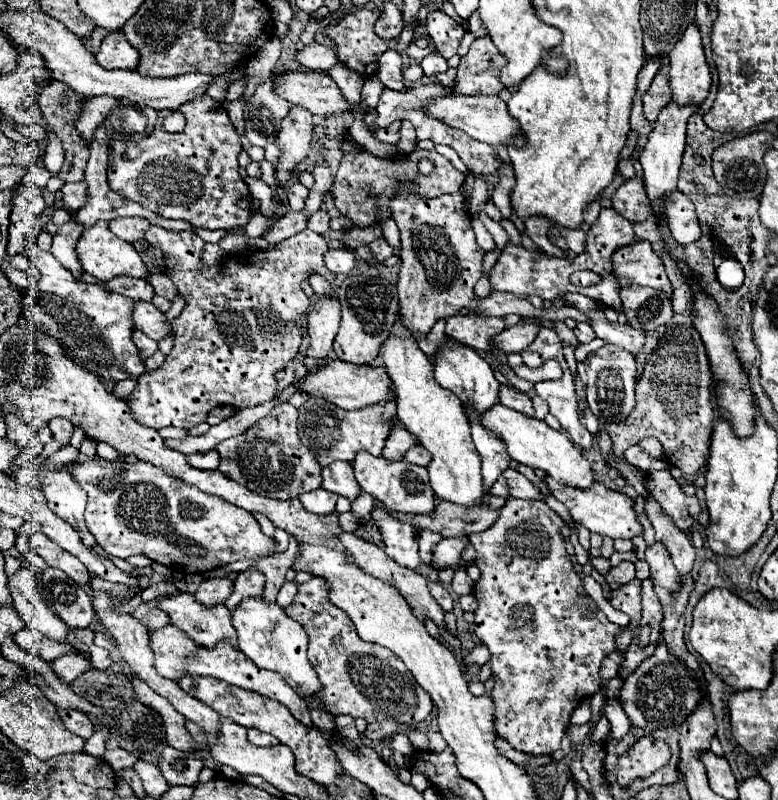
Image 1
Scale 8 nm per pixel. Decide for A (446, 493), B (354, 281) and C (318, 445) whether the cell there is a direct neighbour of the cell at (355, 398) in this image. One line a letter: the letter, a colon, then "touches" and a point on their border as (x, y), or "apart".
A: touches (386, 372)
B: touches (355, 363)
C: touches (359, 407)

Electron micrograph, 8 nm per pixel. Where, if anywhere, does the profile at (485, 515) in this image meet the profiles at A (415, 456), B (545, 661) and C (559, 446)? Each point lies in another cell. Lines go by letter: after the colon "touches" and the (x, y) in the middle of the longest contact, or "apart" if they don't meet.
A: apart
B: touches (487, 527)
C: apart

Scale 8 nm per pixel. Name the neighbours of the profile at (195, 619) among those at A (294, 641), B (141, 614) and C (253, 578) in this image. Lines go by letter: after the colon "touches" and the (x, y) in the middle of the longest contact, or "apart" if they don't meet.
A: touches (234, 627)
B: touches (163, 611)
C: touches (227, 608)

